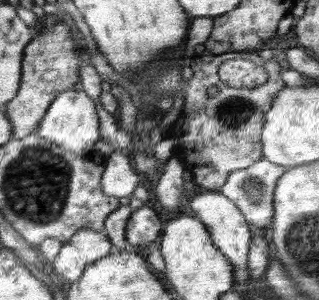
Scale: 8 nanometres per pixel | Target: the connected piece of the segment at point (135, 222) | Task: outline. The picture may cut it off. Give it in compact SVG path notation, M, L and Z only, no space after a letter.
M147 205L133 211L125 228L125 250L139 253L161 234L163 224L159 216Z

